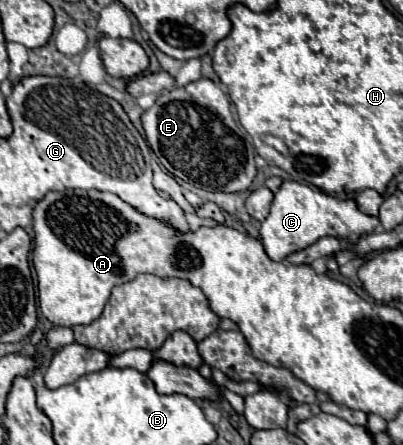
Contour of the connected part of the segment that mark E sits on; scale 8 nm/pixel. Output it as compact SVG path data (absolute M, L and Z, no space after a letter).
M200 78L198 82L190 82L184 88L164 92L156 98L156 104L142 114L142 126L146 132L146 140L158 160L172 176L180 178L182 182L208 192L244 192L250 188L256 176L252 138L244 134L244 128L236 122L228 102L228 94L212 80Z

